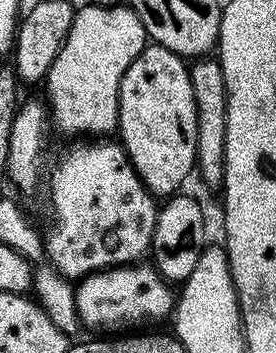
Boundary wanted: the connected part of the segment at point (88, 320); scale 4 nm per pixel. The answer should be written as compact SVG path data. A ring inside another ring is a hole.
M149 263L116 265L114 269L89 273L76 282L75 296L80 324L89 329L129 331L132 325L149 325L164 317L166 320L175 308L174 286Z

